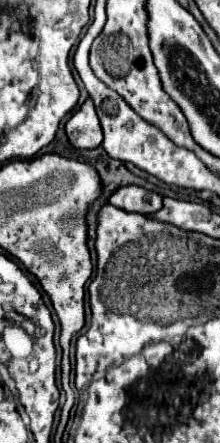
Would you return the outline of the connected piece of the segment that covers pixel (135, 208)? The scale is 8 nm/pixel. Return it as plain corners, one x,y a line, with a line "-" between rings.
120,186
120,190
112,192
108,202
116,208
122,208
126,212
140,212
140,214
152,214
160,210
162,196
156,192
148,192
140,186

